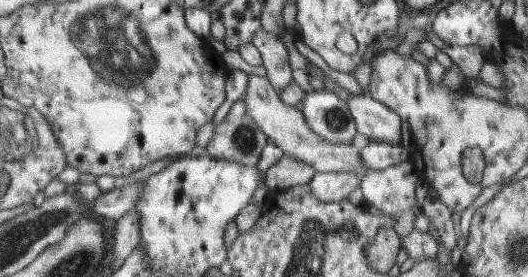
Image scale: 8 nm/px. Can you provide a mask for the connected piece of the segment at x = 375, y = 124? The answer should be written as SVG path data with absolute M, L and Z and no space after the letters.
M370 92L352 94L348 99L350 110L354 115L358 132L370 140L379 140L395 146L401 145L402 117L391 106L377 101Z

